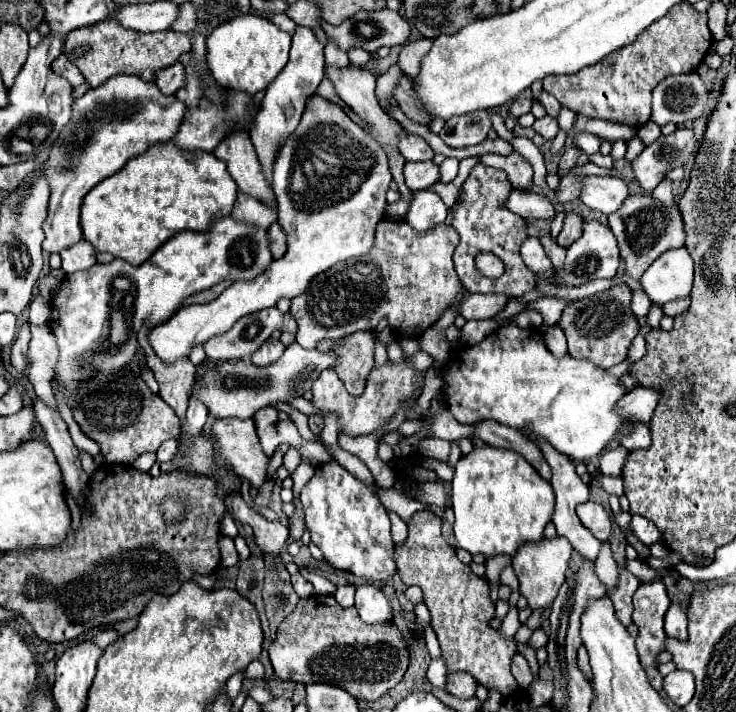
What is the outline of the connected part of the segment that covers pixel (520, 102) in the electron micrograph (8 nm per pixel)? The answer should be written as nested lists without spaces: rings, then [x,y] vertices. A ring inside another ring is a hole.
[[[516,98],[512,104],[510,104],[510,114],[514,116],[514,118],[518,118],[518,116],[522,116],[522,114],[526,114],[526,112],[530,112],[530,104],[532,104],[532,100],[528,100],[528,98]]]

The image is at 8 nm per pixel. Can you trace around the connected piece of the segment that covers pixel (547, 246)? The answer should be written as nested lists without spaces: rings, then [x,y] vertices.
[[[542,236],[540,242],[542,242],[548,258],[552,260],[554,268],[556,268],[556,270],[562,270],[562,268],[564,268],[564,258],[566,258],[566,248],[558,246],[558,244],[554,242],[554,238],[550,238],[550,236]]]

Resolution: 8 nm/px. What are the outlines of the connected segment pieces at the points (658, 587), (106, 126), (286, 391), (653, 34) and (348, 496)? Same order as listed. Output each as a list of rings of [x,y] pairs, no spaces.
[[[654,580],[654,582],[646,582],[642,584],[636,594],[634,594],[634,614],[632,614],[632,620],[634,624],[638,626],[638,638],[636,638],[636,650],[638,650],[638,656],[640,656],[640,664],[644,666],[646,670],[646,676],[648,676],[648,682],[652,684],[654,690],[662,690],[662,674],[658,672],[658,654],[664,652],[664,614],[670,606],[670,598],[666,594],[666,586],[664,582],[660,580]]]
[[[114,76],[78,98],[72,104],[68,126],[58,134],[44,162],[44,176],[50,182],[50,200],[42,248],[46,252],[60,252],[80,242],[80,206],[84,196],[98,182],[116,174],[130,158],[144,154],[158,142],[168,142],[176,134],[184,112],[186,104],[176,96],[164,96],[154,82],[144,82],[138,76]]]
[[[292,342],[290,346],[286,346],[284,354],[276,362],[272,362],[272,366],[258,368],[252,366],[252,362],[236,360],[236,362],[222,362],[204,374],[198,374],[192,396],[200,400],[208,408],[208,412],[216,418],[234,416],[246,420],[254,418],[254,414],[264,406],[276,402],[290,402],[292,398],[302,396],[306,390],[312,388],[320,372],[332,368],[334,362],[336,362],[334,352],[318,352],[316,348],[306,350],[300,344]]]
[[[682,2],[680,6],[672,6],[660,22],[648,26],[632,46],[624,46],[608,54],[604,62],[588,66],[572,76],[548,76],[542,80],[542,88],[556,96],[564,108],[580,116],[642,126],[650,120],[650,100],[656,84],[672,74],[696,70],[710,46],[712,34],[708,30],[708,16],[696,12],[692,4]]]
[[[328,460],[314,468],[314,476],[302,488],[300,500],[312,542],[334,568],[372,582],[388,580],[396,572],[388,510],[378,500],[374,486],[352,476],[336,460]]]

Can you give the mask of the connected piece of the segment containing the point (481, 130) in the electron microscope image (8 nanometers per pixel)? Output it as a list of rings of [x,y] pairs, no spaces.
[[[488,112],[462,114],[450,118],[450,122],[444,124],[444,128],[440,130],[440,138],[452,148],[466,148],[484,142],[490,128],[492,122]]]

